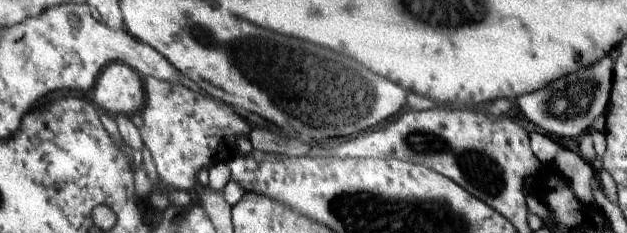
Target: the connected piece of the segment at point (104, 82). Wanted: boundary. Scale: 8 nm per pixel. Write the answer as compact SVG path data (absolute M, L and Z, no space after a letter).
M123 62L107 64L96 78L93 101L107 114L133 116L143 109L145 90L140 73Z

